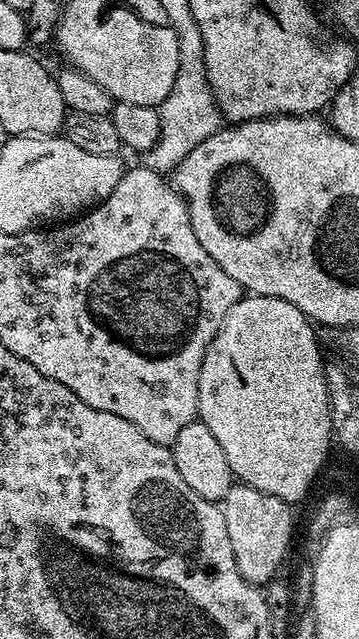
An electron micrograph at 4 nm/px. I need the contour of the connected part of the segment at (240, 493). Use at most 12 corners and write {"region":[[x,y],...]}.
{"region":[[240,482],[221,506],[241,577],[270,583],[292,508]]}

